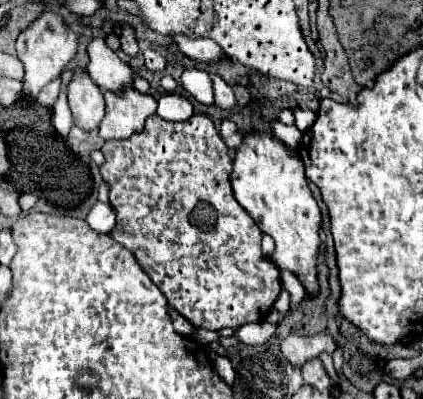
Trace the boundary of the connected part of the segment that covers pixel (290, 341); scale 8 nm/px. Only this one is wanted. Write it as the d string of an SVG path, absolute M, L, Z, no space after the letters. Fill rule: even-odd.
M324 331L310 337L290 335L280 343L280 351L292 367L302 367L308 359L314 359L320 353L332 353L334 349L336 349L336 341Z

